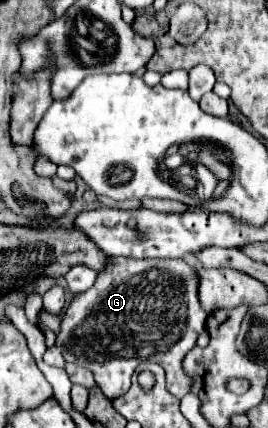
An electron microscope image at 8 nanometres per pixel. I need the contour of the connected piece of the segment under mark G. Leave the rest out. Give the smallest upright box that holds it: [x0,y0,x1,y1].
[55,258,207,400]

